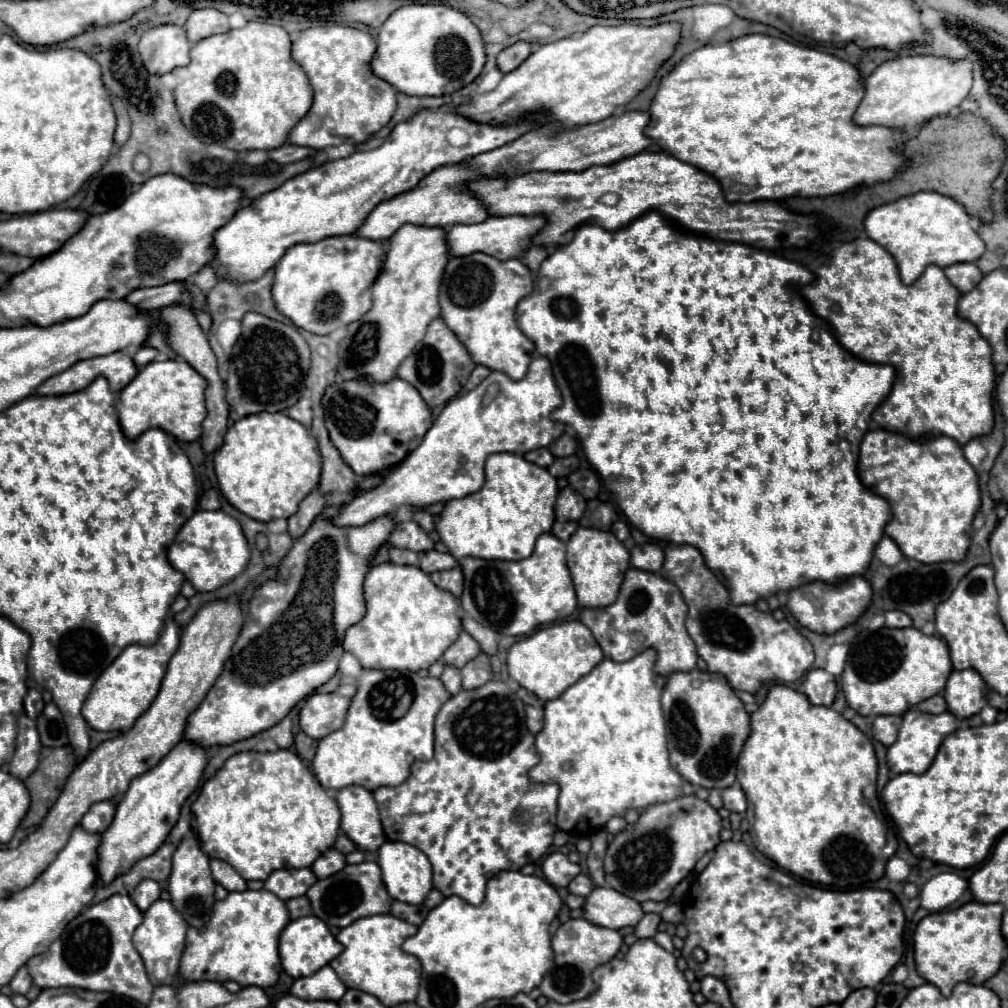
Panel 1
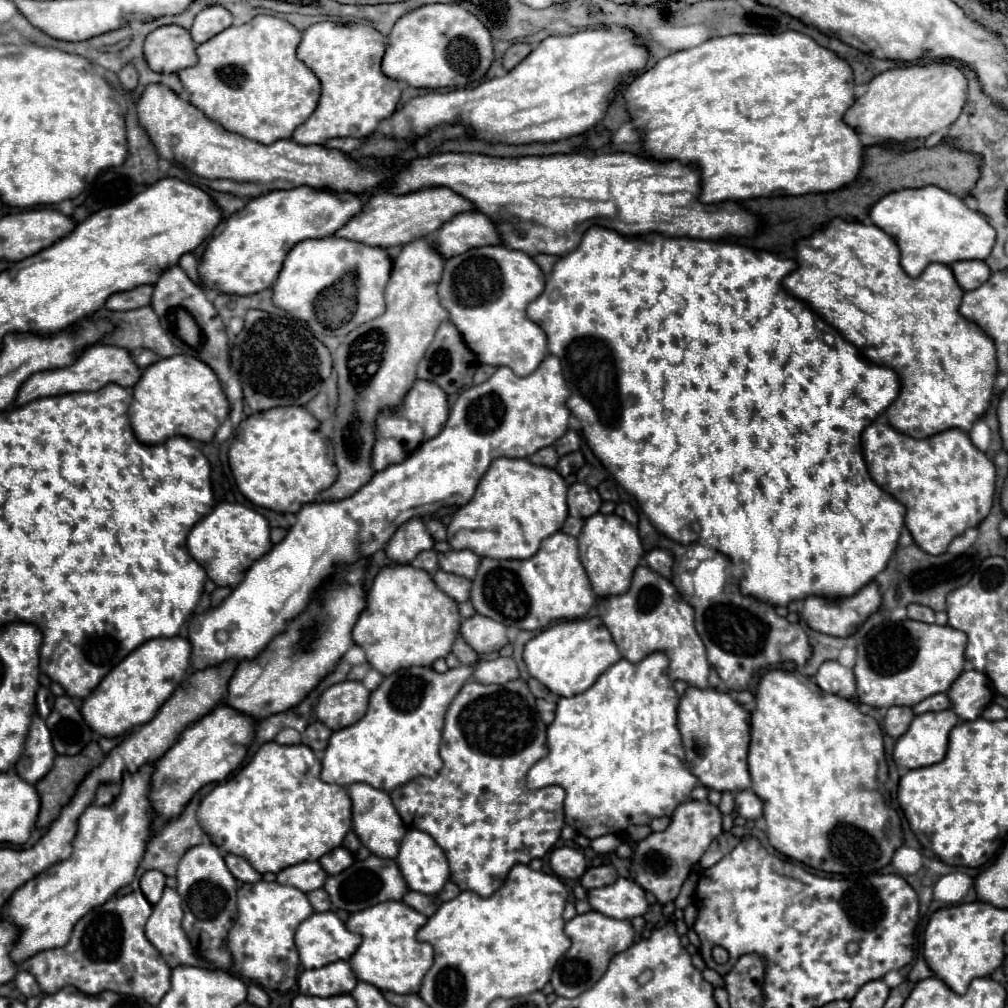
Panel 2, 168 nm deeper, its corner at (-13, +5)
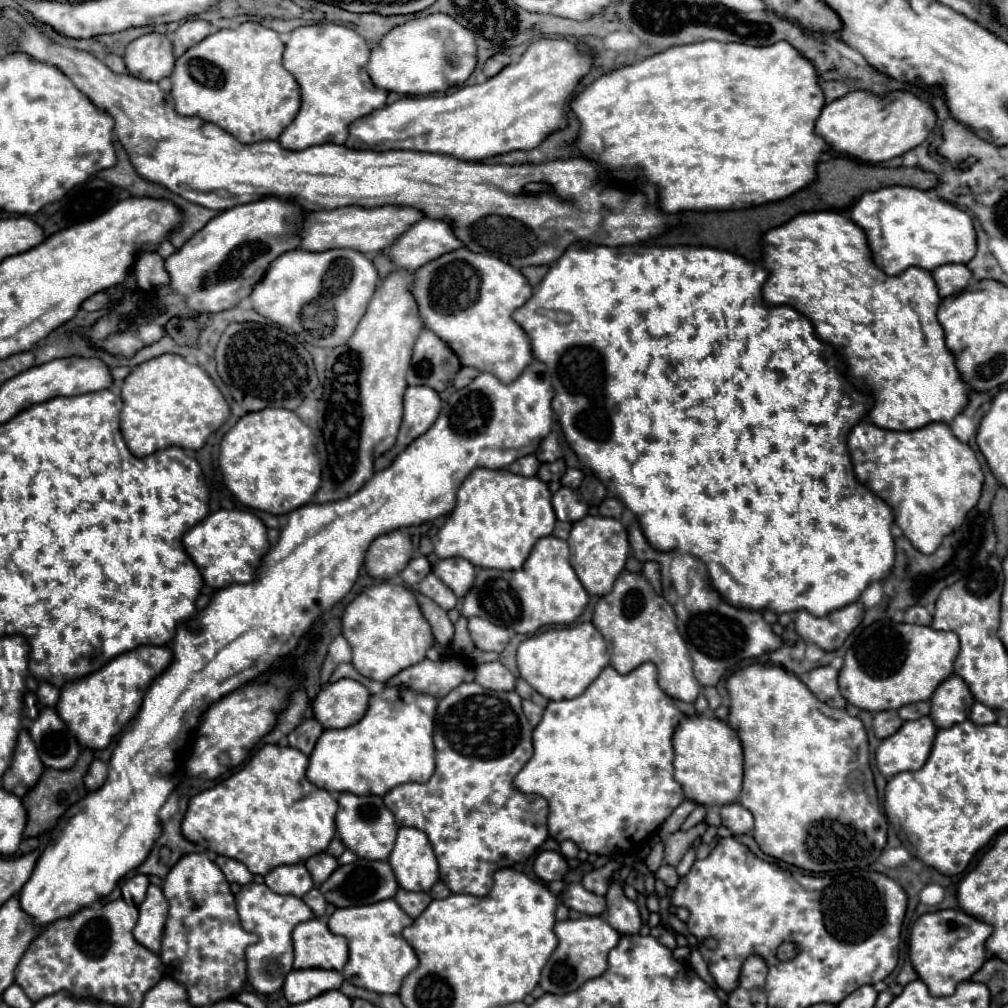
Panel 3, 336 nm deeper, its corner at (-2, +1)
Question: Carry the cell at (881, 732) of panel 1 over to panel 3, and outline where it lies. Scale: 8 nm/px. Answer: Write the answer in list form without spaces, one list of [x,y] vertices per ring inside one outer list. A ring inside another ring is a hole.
[[[881,711],[881,713],[875,713],[873,717],[873,731],[877,735],[877,739],[885,739],[885,737],[891,737],[899,727],[903,725],[901,717],[897,715],[897,711]]]

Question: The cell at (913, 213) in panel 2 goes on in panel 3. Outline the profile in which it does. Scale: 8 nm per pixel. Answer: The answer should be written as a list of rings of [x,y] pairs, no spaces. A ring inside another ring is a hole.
[[[883,187],[865,193],[851,209],[851,219],[865,231],[873,259],[887,275],[901,275],[913,265],[933,271],[945,263],[969,263],[977,251],[971,217],[915,187]]]

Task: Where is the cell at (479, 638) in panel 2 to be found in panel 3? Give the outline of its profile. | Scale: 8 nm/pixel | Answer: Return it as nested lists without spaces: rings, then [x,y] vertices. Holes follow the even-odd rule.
[[[471,617],[467,623],[469,635],[477,649],[501,653],[511,639],[511,633],[499,625],[491,625],[491,621],[483,621],[481,617]]]

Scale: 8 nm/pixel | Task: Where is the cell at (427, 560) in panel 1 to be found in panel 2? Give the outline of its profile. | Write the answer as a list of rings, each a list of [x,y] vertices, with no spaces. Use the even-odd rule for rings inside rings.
[[[450,549],[446,553],[438,553],[438,561],[440,561],[440,569],[448,573],[458,573],[460,577],[466,577],[472,581],[474,573],[478,573],[480,557],[468,549],[462,549],[462,551]]]

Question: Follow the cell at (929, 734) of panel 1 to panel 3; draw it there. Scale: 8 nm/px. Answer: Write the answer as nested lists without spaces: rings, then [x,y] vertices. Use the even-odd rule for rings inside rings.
[[[931,717],[905,721],[903,727],[881,741],[875,753],[877,769],[889,779],[895,773],[921,769],[931,753],[937,727]]]

